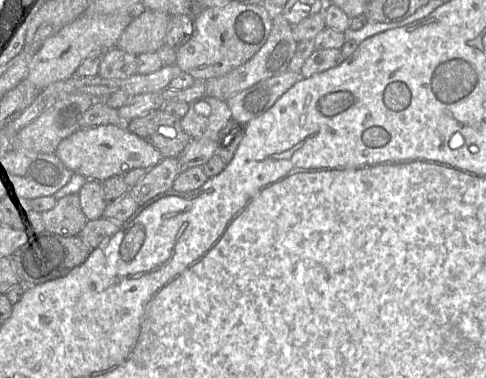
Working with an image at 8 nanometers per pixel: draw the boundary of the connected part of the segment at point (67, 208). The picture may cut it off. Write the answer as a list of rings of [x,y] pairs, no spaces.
[[[78,193],[59,199],[53,209],[45,212],[46,231],[60,236],[79,235],[87,222]]]

